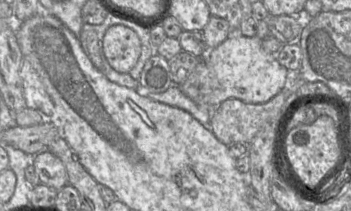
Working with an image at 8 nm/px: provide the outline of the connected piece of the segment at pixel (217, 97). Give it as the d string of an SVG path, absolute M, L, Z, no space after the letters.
M259 21L256 36L246 37L240 33L232 33L204 57L198 57L207 63L215 77L215 89L209 100L210 108L217 108L229 98L236 98L247 104L263 104L288 84L291 73L275 59L273 53L267 53L262 48L263 39L269 35L267 22Z

